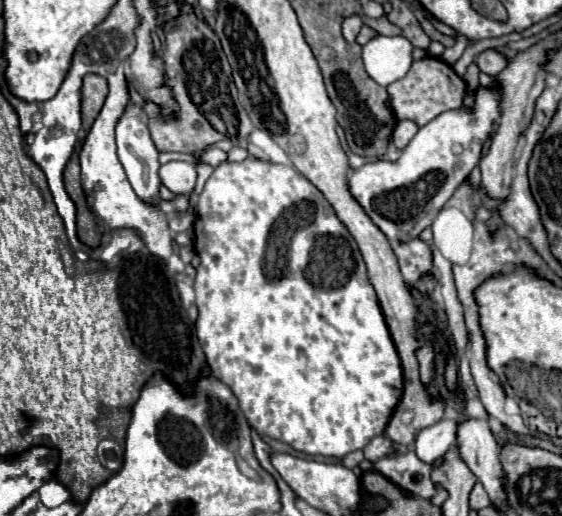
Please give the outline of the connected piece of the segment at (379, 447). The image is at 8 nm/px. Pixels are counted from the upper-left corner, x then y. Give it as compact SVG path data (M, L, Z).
M375 436L365 448L363 448L363 452L365 452L365 458L367 460L379 460L379 458L383 458L383 456L387 456L389 452L391 452L391 440L387 438L387 436Z

